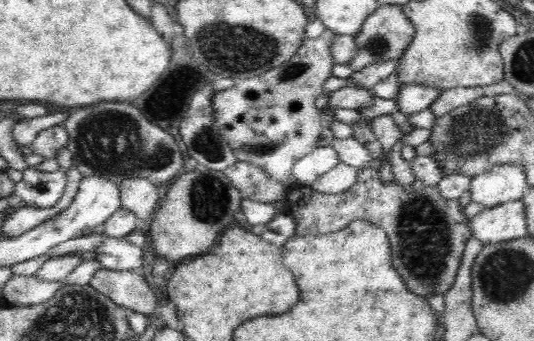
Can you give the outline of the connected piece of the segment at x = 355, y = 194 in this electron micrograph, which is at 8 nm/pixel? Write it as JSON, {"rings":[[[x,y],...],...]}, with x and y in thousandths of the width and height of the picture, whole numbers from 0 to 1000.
{"rings":[[[680,487],[670,499],[665,540],[639,569],[605,569],[594,554],[567,540],[545,540],[528,587],[530,607],[534,607],[532,622],[549,633],[556,654],[552,686],[571,692],[631,680],[631,674],[650,666],[665,642],[695,648],[721,672],[732,745],[736,745],[736,774],[740,774],[743,798],[751,798],[751,809],[770,856],[781,856],[796,880],[815,859],[833,862],[850,830],[871,718],[884,695],[880,642],[867,625],[867,604],[860,601],[858,584],[830,581],[816,543],[800,545],[783,522],[777,522],[777,531],[766,545],[747,543],[740,525],[736,534],[717,534],[710,528],[708,504],[710,487]]]}

